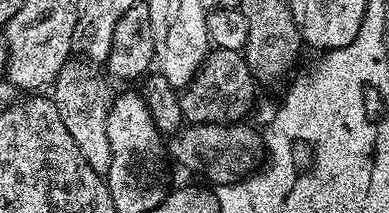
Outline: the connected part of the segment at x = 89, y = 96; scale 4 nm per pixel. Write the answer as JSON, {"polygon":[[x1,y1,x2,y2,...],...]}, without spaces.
{"polygon":[[76,59,65,64,52,86,51,99,57,104,63,127,67,127,71,139,75,139,75,147,79,147,79,155,83,155,85,162,96,173,105,175,108,174,111,163,111,143,107,143,107,115,111,93,105,90,106,78,101,78,95,70,88,69,93,67,85,65,80,65]]}

